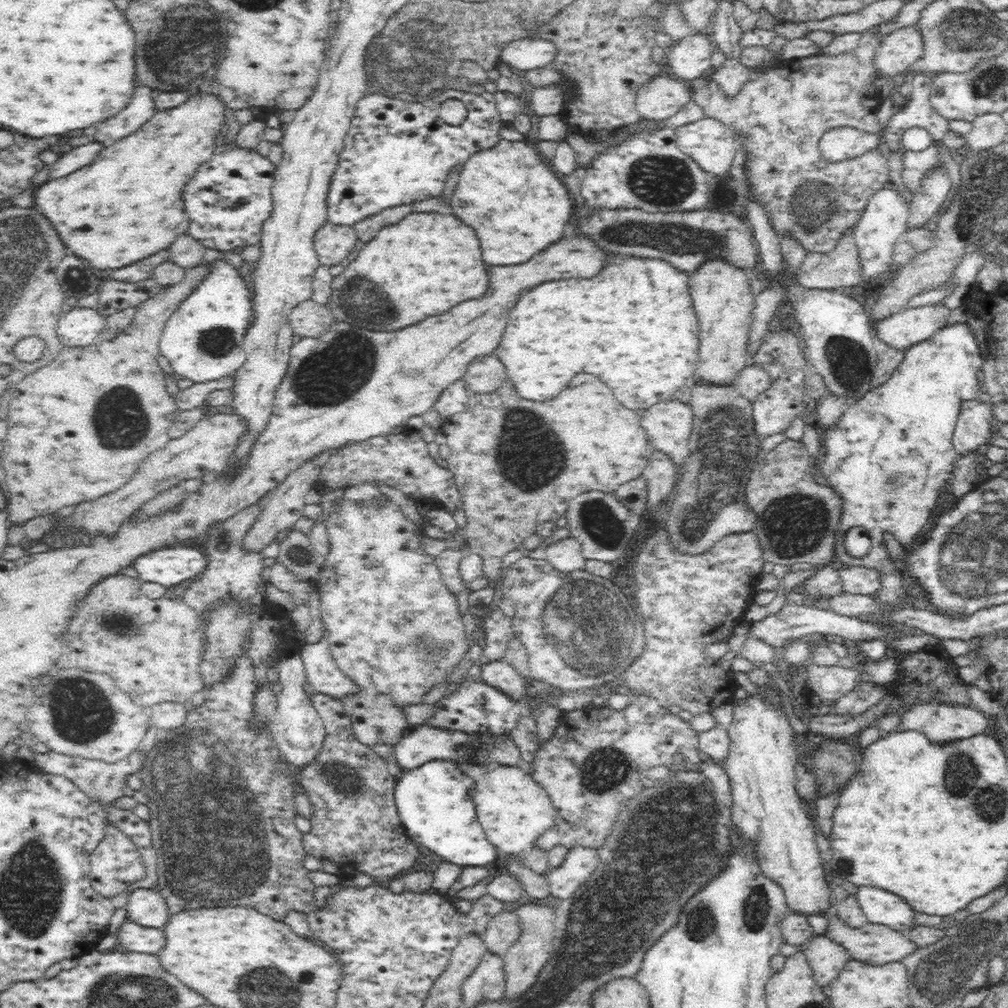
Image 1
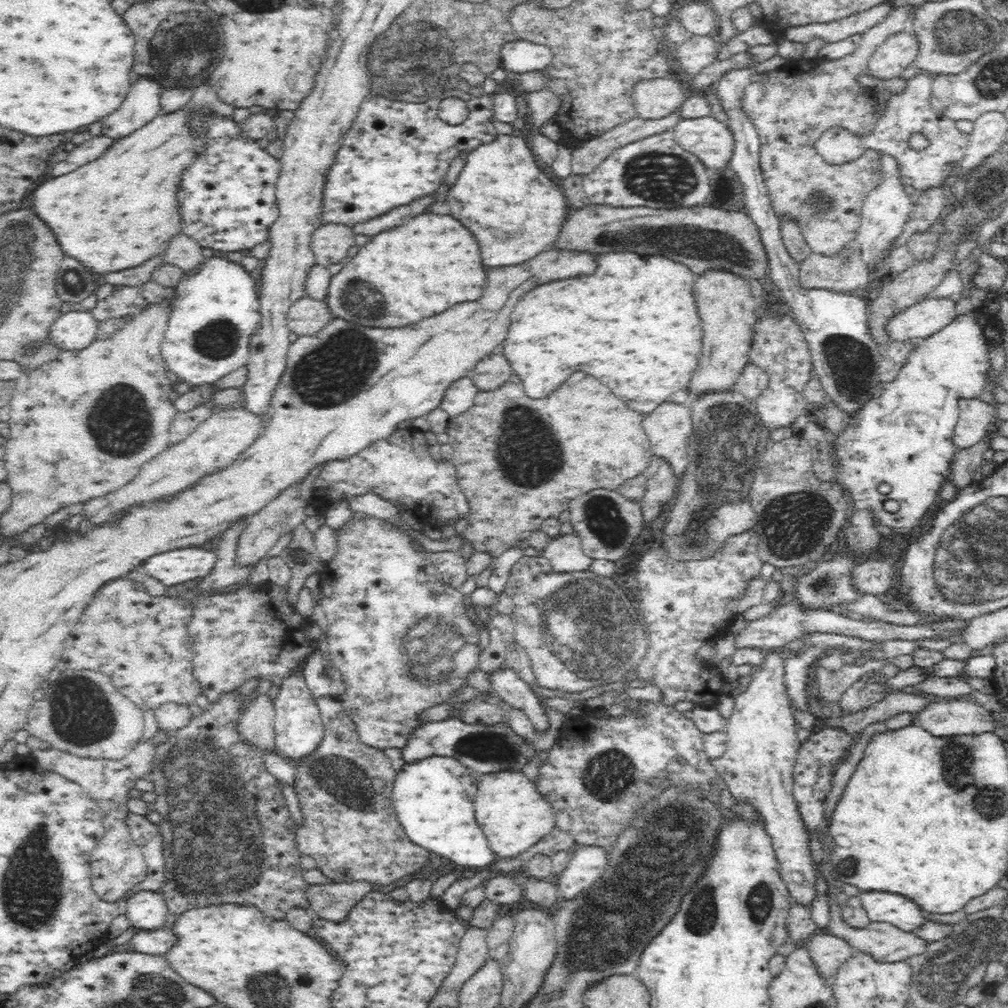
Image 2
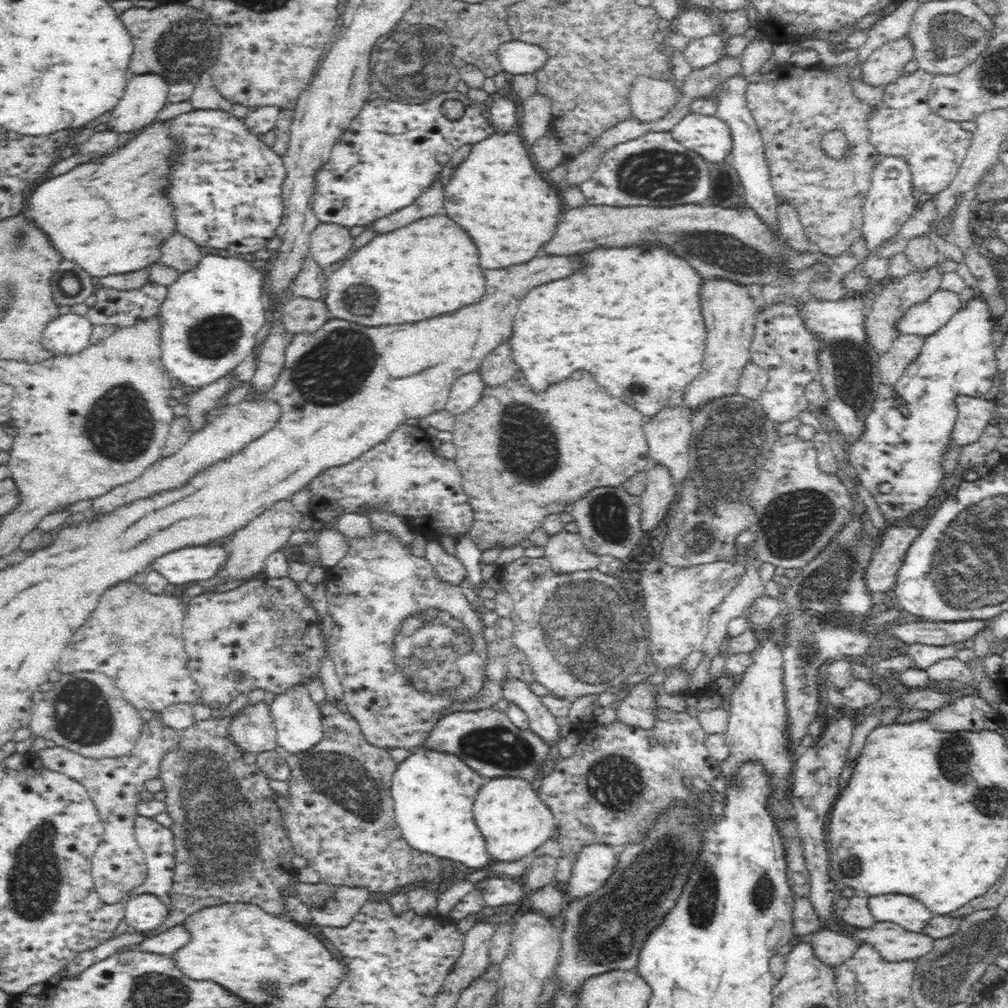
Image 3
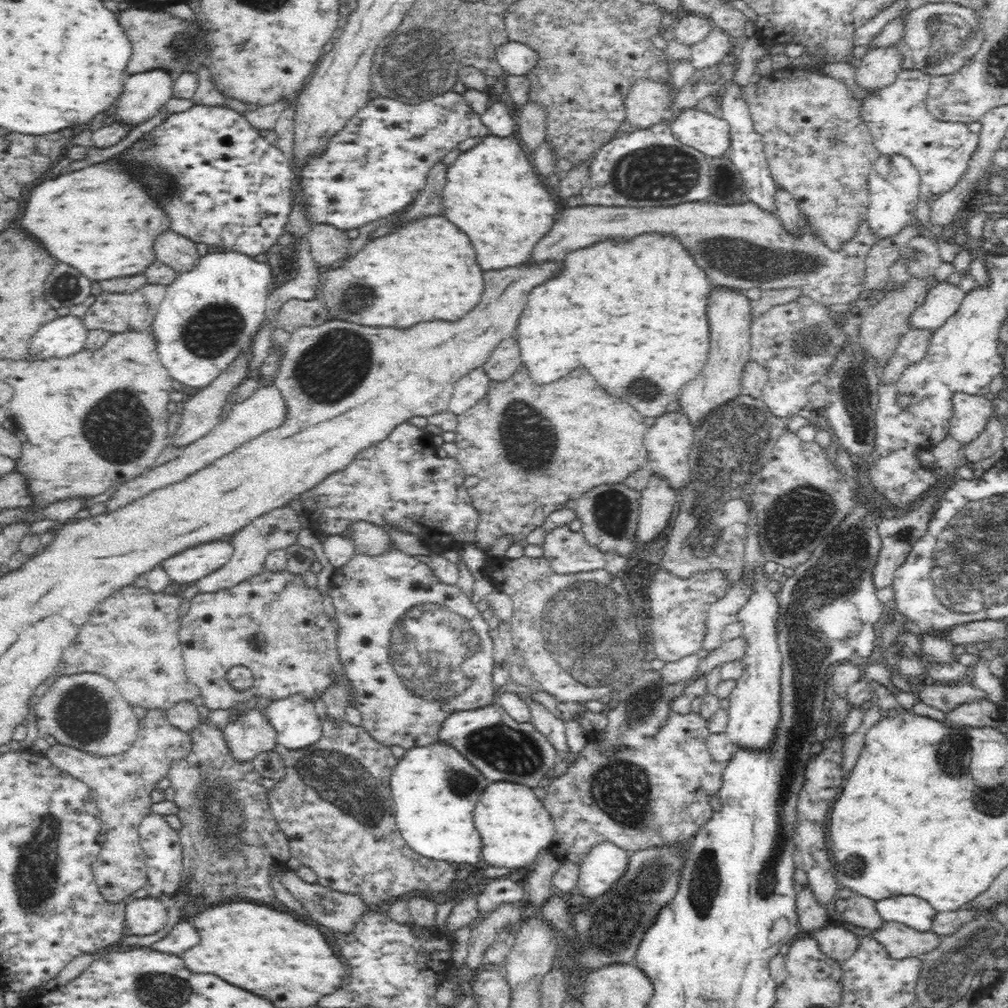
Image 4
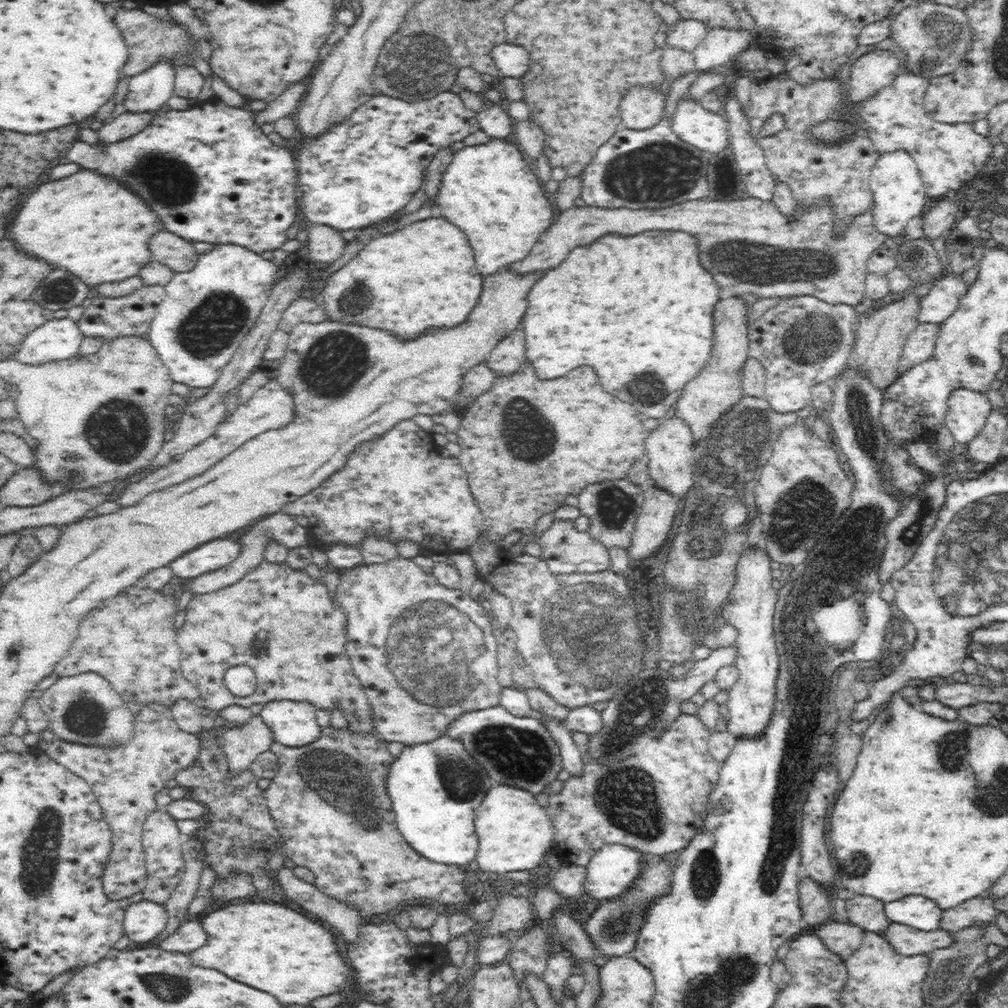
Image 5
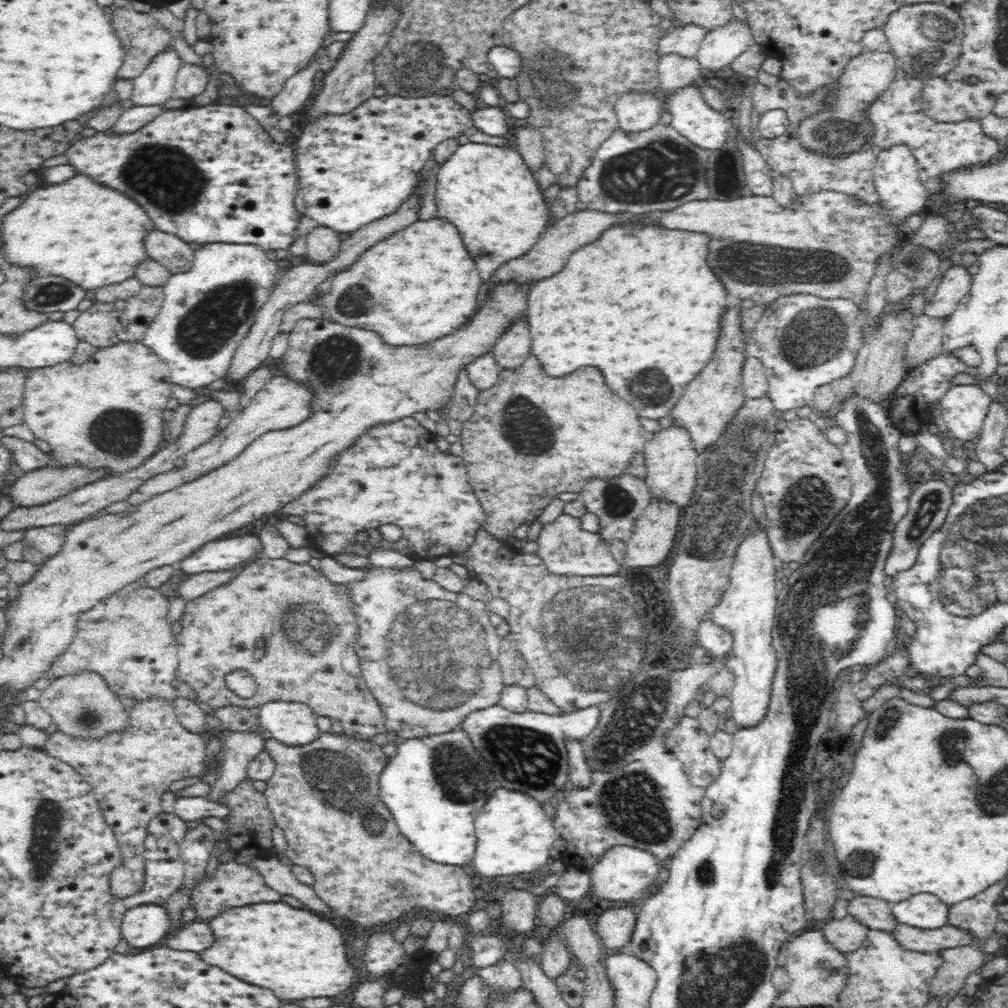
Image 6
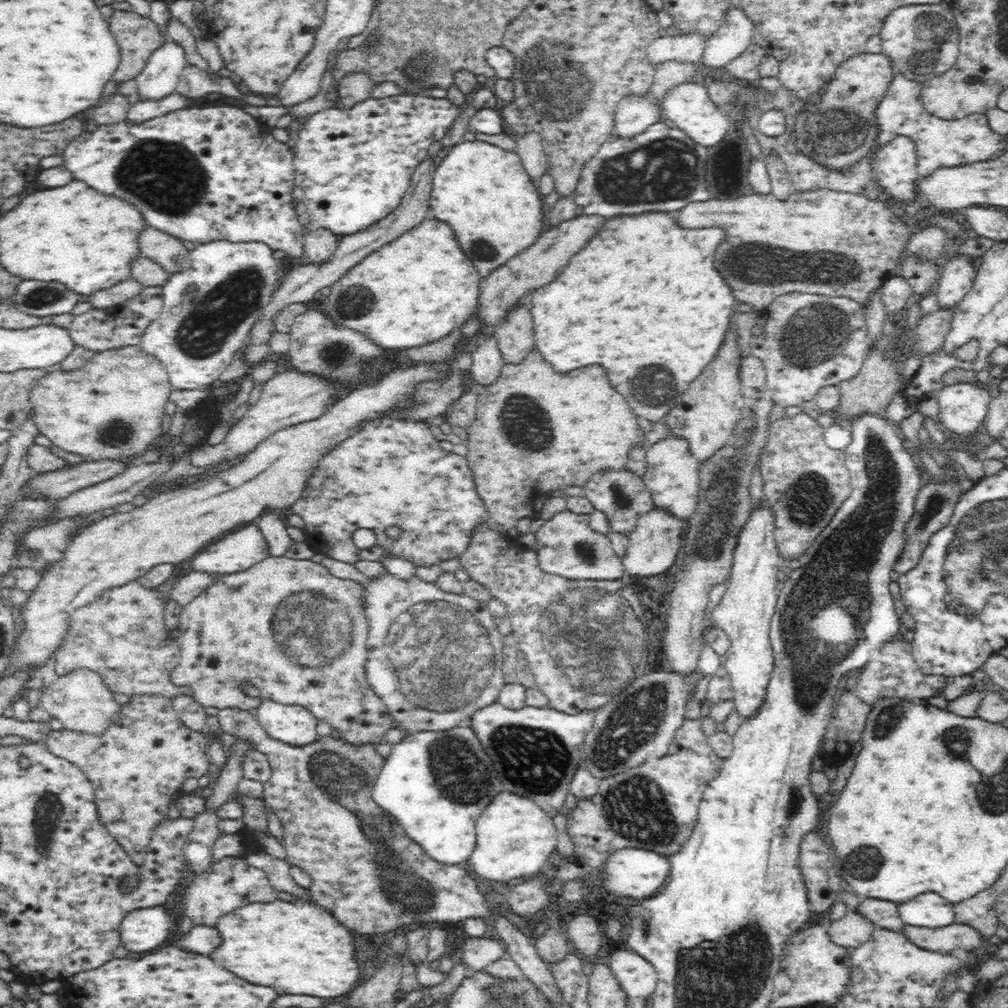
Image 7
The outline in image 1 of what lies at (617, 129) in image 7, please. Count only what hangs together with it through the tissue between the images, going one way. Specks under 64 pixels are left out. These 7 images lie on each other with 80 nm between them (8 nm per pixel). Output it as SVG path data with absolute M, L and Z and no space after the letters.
M664 74L640 86L635 106L642 120L662 122L677 114L690 100L694 86Z

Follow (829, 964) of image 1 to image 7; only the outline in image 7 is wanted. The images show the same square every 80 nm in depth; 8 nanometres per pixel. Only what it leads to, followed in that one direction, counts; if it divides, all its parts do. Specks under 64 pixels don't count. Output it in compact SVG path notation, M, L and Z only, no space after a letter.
M848 909L841 919L827 923L826 929L834 944L851 951L862 946L871 937L876 926L863 914Z

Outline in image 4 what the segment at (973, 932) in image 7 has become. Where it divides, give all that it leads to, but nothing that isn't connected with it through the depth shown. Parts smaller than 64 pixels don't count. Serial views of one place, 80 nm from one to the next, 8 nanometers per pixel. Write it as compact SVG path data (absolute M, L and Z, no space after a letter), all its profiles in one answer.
M899 922L884 923L870 936L881 943L890 958L896 960L919 957L938 948L942 941L942 936L935 932L914 930Z

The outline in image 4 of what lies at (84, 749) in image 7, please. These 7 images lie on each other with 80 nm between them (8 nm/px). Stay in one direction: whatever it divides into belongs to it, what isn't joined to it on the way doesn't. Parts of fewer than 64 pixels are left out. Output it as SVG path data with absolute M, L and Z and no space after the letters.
M148 710L146 716L139 722L140 729L137 731L136 742L130 750L122 754L98 756L60 743L50 746L44 754L50 764L90 787L101 820L108 826L140 824L141 820L150 813L149 808L152 804L150 793L155 790L156 783L167 776L170 763L185 759L192 750L190 735L170 725L166 712Z

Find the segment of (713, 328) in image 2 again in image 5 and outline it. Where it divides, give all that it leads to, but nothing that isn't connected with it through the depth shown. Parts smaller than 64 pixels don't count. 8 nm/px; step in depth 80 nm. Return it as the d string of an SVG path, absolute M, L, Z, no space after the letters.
M741 297L718 299L714 305L714 348L704 370L690 380L690 386L682 388L682 394L676 402L674 416L682 419L692 431L694 442L705 440L711 436L711 430L716 421L739 398L744 397L742 388L742 370L749 359L749 322L746 320L749 307Z

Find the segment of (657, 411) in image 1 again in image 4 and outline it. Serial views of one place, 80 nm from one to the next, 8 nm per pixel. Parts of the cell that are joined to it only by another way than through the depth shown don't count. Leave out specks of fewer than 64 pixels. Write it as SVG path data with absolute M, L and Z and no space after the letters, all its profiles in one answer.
M676 411L658 416L656 422L648 428L646 438L644 438L644 446L648 452L647 460L652 465L654 474L666 478L669 485L677 492L684 488L691 479L694 433L695 430L686 414Z

